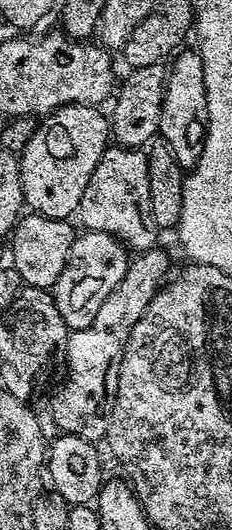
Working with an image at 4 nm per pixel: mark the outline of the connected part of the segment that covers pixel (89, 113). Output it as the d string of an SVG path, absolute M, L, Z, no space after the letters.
M72 102L38 121L35 134L19 153L25 206L32 213L68 219L80 211L87 180L111 142L111 122L101 112L98 107Z

